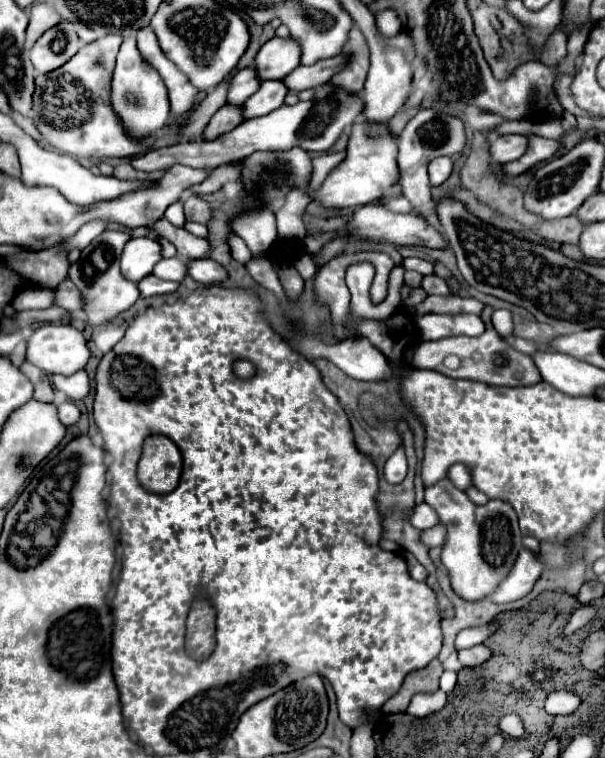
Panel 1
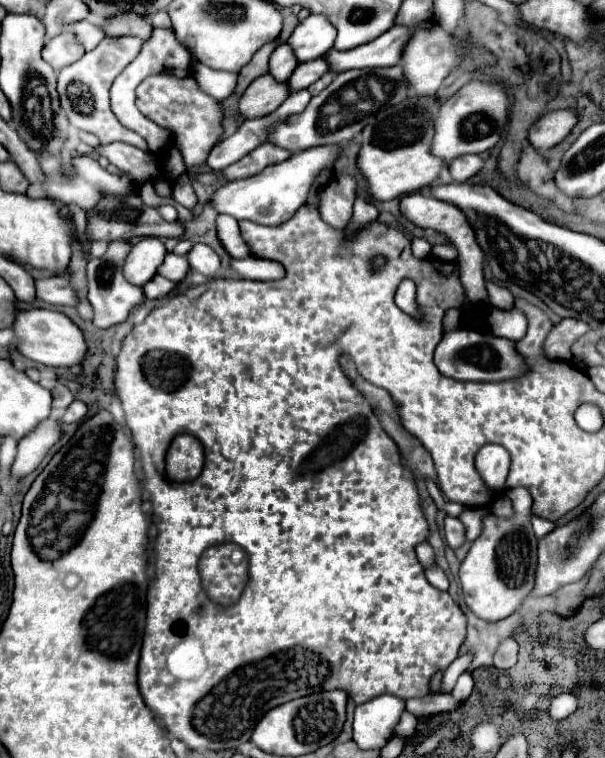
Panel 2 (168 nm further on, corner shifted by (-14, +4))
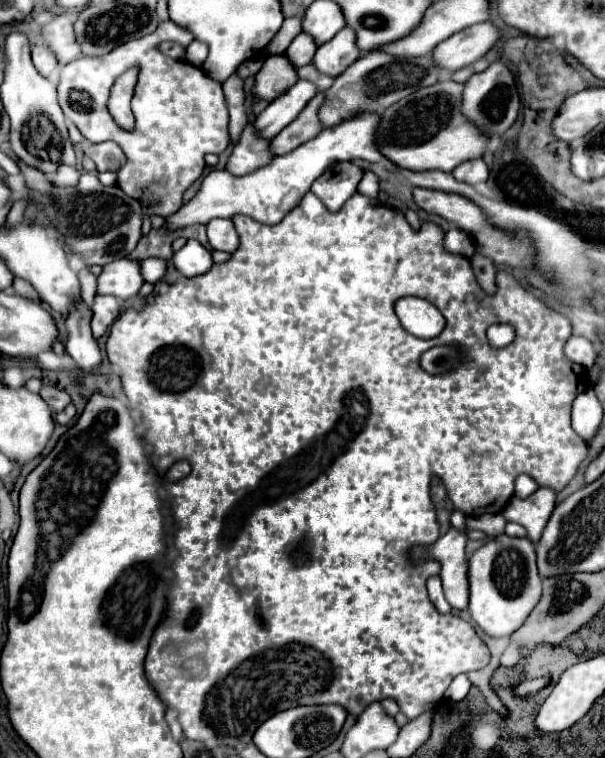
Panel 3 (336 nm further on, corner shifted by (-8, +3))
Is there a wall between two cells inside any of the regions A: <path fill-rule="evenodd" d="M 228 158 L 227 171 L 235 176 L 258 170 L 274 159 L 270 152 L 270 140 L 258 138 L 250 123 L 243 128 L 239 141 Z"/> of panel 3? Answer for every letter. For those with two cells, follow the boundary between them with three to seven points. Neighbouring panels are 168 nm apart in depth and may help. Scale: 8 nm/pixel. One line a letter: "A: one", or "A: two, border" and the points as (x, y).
A: one

